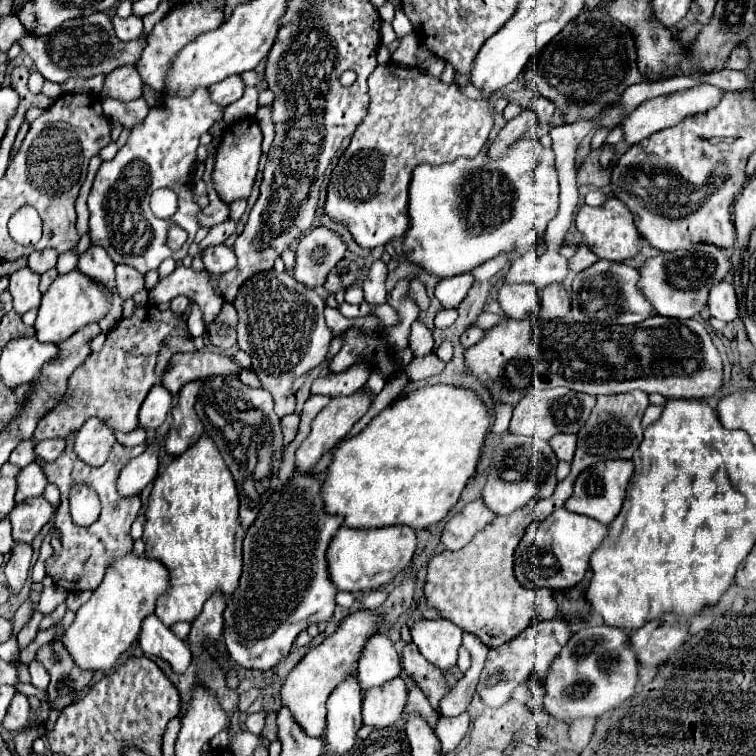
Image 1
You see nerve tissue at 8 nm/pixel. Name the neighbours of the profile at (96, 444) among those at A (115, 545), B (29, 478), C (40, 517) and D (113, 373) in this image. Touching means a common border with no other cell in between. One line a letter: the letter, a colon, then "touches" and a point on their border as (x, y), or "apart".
A: touches (93, 465)
B: apart
C: apart
D: touches (99, 419)

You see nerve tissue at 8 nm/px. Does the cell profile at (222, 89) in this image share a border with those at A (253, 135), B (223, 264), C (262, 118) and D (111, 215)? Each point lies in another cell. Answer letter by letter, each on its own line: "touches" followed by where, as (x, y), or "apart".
A: apart
B: apart
C: apart
D: touches (214, 100)

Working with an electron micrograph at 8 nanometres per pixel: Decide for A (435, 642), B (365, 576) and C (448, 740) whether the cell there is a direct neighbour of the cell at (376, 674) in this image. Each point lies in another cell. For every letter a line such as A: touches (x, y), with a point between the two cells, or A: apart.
A: apart
B: apart
C: apart

